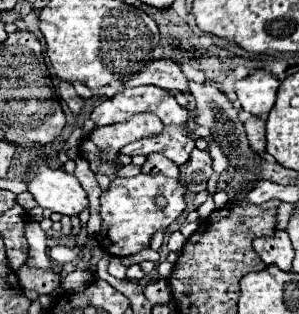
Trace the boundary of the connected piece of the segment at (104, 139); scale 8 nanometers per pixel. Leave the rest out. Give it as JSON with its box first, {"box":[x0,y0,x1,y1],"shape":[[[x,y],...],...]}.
{"box":[80,114,164,178],"shape":[[[138,114],[126,122],[96,128],[92,134],[84,136],[80,144],[80,154],[86,158],[94,172],[102,172],[110,178],[116,176],[116,170],[120,168],[118,156],[120,148],[136,142],[140,138],[156,136],[164,130],[162,122],[154,114]]]}

